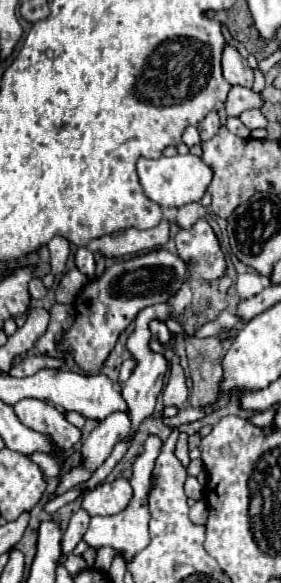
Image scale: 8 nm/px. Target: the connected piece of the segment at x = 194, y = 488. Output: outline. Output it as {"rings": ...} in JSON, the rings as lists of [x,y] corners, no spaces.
{"rings":[[[188,476],[184,484],[184,491],[188,498],[196,501],[204,497],[204,487],[197,481],[195,477]]]}

